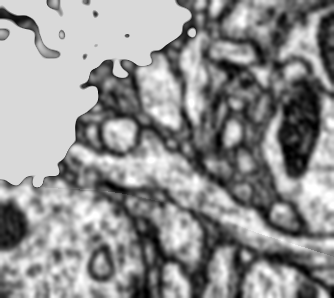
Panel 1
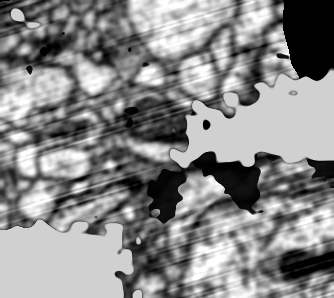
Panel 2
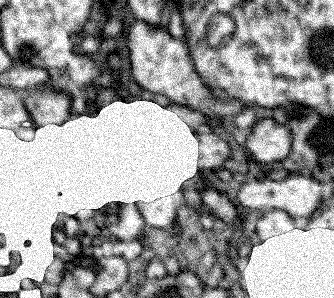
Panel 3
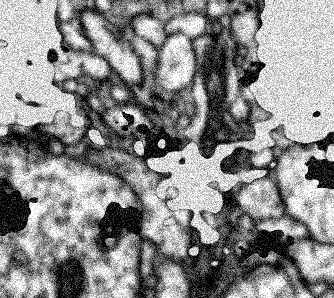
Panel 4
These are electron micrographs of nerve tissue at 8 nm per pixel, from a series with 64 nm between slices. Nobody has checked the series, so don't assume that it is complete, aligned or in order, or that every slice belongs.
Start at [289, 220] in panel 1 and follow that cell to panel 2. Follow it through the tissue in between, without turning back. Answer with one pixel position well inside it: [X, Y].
[196, 75]

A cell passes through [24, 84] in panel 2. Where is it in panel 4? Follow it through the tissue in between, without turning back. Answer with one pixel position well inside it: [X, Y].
[247, 25]

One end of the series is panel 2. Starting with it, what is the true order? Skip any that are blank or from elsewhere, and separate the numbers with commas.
2, 4, 3, 1

